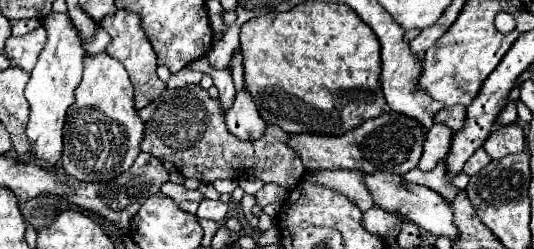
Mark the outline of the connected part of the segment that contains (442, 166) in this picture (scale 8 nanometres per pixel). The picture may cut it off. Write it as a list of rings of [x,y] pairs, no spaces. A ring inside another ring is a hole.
[[[440,160],[438,166],[432,168],[430,172],[422,172],[420,168],[416,168],[416,170],[410,170],[408,174],[404,174],[402,178],[412,184],[422,184],[422,186],[438,192],[440,196],[446,196],[446,200],[450,200],[450,204],[454,202],[454,198],[460,192],[458,188],[452,186],[452,182],[446,176],[446,160]]]

